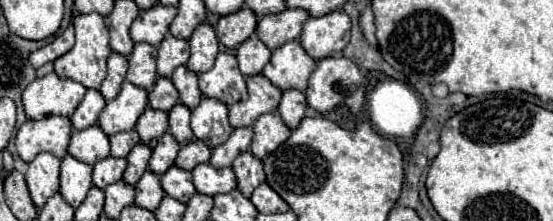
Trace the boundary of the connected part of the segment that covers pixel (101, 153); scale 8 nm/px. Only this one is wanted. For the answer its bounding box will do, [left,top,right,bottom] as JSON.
[68,124,110,164]

